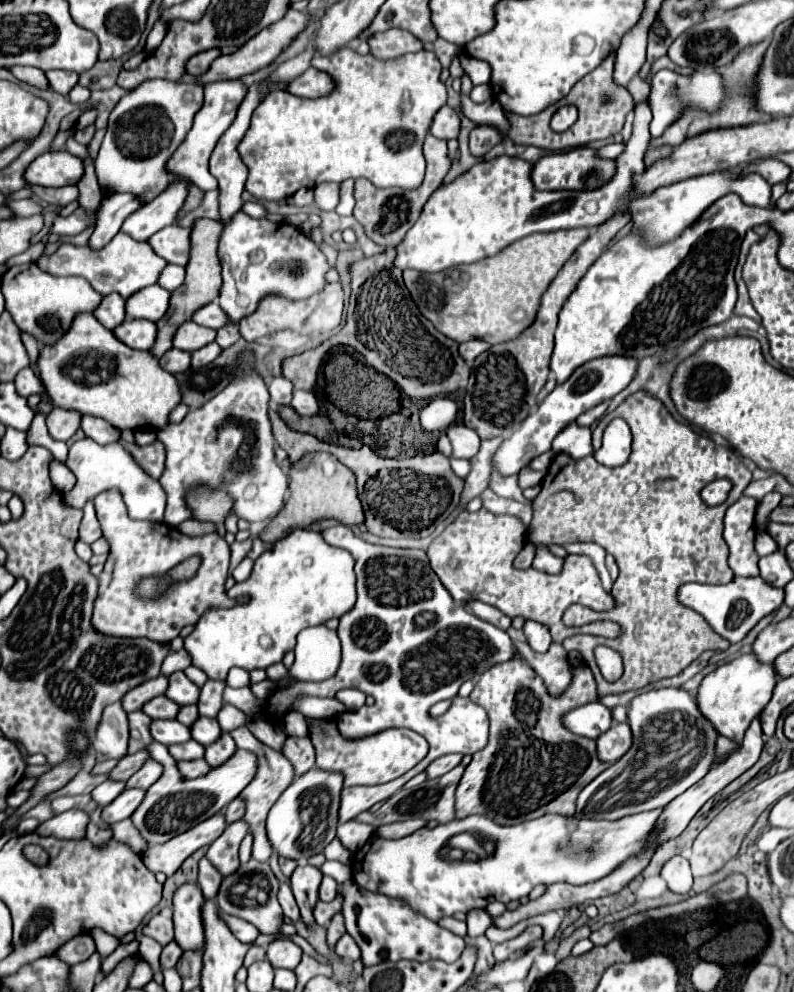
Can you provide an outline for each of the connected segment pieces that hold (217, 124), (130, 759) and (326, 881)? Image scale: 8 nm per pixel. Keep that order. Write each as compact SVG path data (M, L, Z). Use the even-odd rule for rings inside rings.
M231 80L231 82L213 82L213 84L205 84L205 104L203 108L197 112L195 122L191 132L187 134L185 142L177 148L177 152L173 154L173 158L169 160L169 170L175 174L181 174L185 178L191 178L201 190L217 190L217 180L211 176L209 168L207 168L207 160L209 160L209 152L213 152L219 136L231 126L231 122L235 120L235 112L239 108L239 100L243 100L243 92L247 92L247 86L243 86L239 80Z
M147 750L135 752L135 754L131 754L131 756L123 756L121 762L111 770L111 776L109 776L109 778L113 778L113 780L123 780L123 782L125 782L125 780L127 780L131 774L135 774L149 758L151 758L151 756L149 756Z
M323 876L323 882L321 882L321 886L319 886L319 900L323 900L323 902L333 900L337 888L339 888L339 884L337 884L333 878Z

